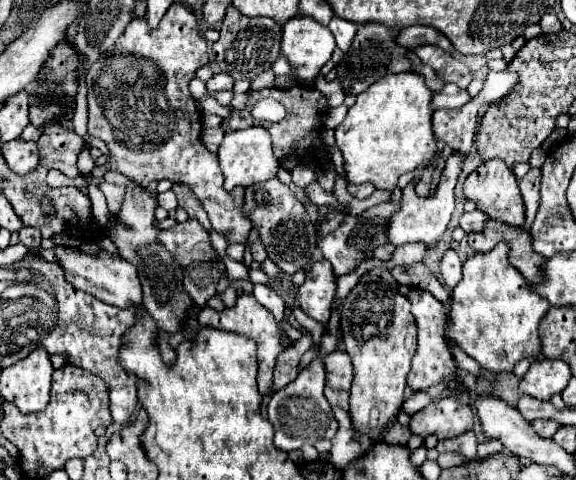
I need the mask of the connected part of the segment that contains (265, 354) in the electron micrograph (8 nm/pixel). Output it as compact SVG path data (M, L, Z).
M243 293L237 299L237 305L233 309L223 309L223 311L213 311L209 307L203 307L197 313L197 319L201 325L207 327L215 327L215 329L223 329L223 331L233 331L239 335L245 335L249 339L257 341L257 361L259 361L259 391L267 393L273 381L273 367L275 367L275 359L277 355L283 351L281 343L279 343L279 329L277 323L273 319L273 315L269 313L269 309L265 309L251 293Z

